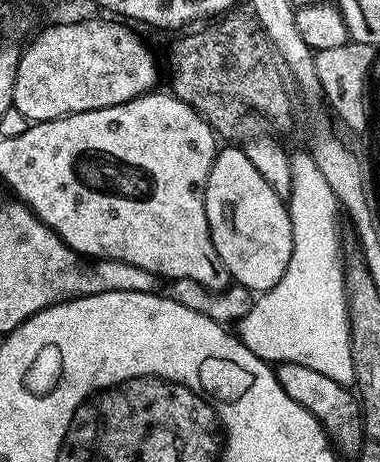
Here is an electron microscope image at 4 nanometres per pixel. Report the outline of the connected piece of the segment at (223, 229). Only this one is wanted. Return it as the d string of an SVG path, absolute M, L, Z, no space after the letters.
M225 145L212 161L206 184L206 220L210 224L214 248L218 248L218 256L222 256L222 264L226 264L229 275L239 285L251 292L263 292L274 288L274 284L282 280L282 272L286 272L286 264L290 264L292 251L292 225L288 208L285 199L280 198L278 192L266 184L266 180L262 180L262 172L250 164L246 152L239 145Z

